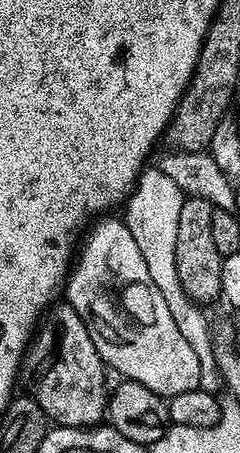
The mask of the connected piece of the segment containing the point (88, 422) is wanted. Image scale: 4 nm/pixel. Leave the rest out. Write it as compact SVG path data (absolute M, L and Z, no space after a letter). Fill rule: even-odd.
M67 301L55 303L41 317L39 329L20 359L21 383L28 382L27 393L57 426L94 426L103 423L108 408L109 387L104 387L106 367L90 340L83 314L74 312Z

